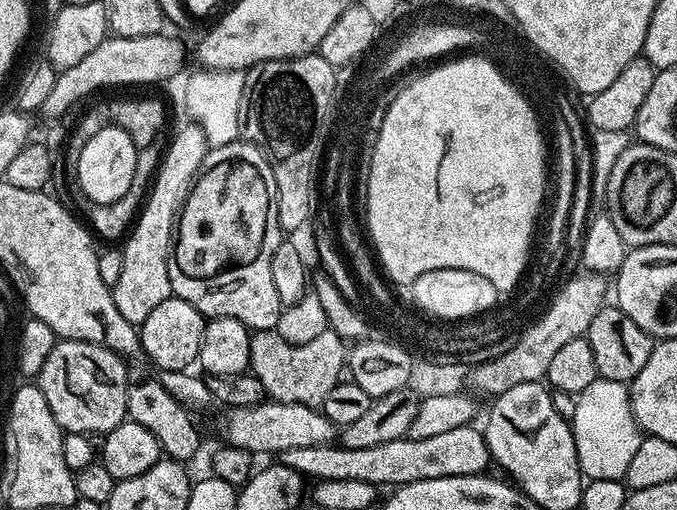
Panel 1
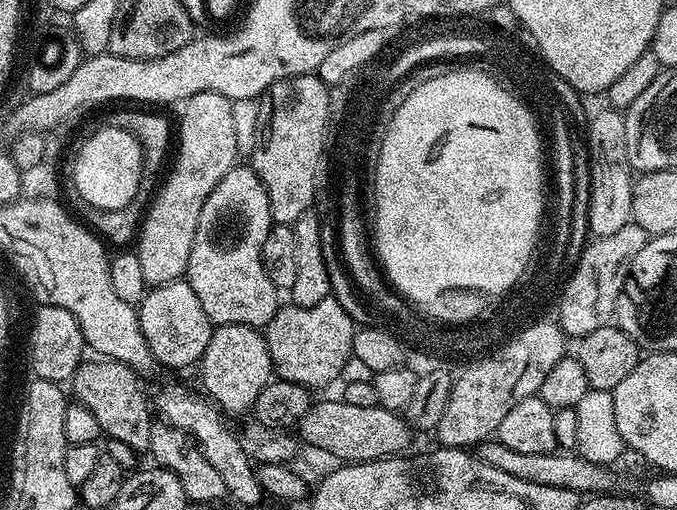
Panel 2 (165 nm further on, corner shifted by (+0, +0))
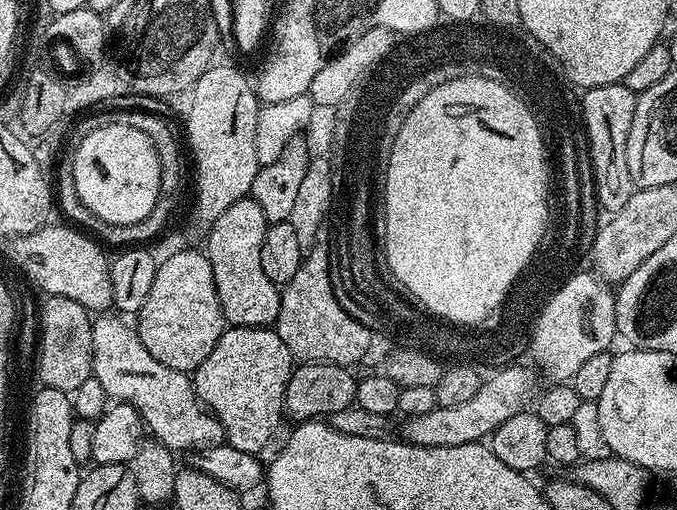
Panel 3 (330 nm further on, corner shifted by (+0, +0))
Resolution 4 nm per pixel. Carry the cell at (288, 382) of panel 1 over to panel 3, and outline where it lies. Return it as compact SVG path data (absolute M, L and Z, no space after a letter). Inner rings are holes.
M317 239L307 249L304 261L298 266L298 274L294 274L294 278L290 278L290 282L283 285L274 330L278 338L286 342L293 357L305 364L356 366L371 350L373 329L367 328L351 316L335 296L327 239Z

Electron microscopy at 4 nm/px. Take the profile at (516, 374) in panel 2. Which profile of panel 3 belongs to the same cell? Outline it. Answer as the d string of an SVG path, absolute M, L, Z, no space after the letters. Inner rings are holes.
M573 271L567 277L556 295L548 305L543 319L535 333L535 356L550 370L552 377L561 377L565 382L571 381L572 375L582 367L582 362L594 358L596 352L609 351L613 346L612 339L617 339L616 330L616 292L607 279L601 278L595 271Z

